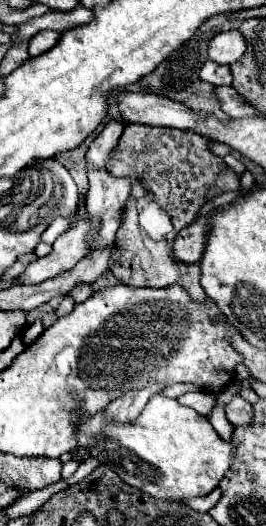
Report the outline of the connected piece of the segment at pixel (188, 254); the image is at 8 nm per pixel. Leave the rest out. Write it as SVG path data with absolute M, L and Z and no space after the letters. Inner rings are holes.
M207 215L199 217L193 225L179 231L173 245L175 259L183 263L199 263L203 255L205 237L207 237Z

